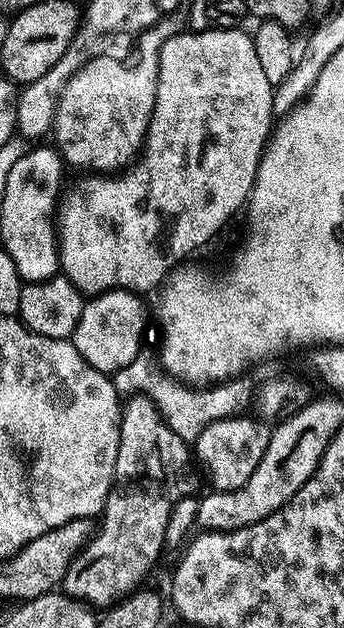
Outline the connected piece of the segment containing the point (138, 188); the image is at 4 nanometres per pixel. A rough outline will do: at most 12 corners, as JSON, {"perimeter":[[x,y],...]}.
{"perimeter":[[251,34],[162,45],[138,158],[58,199],[85,296],[155,292],[274,126]]}

